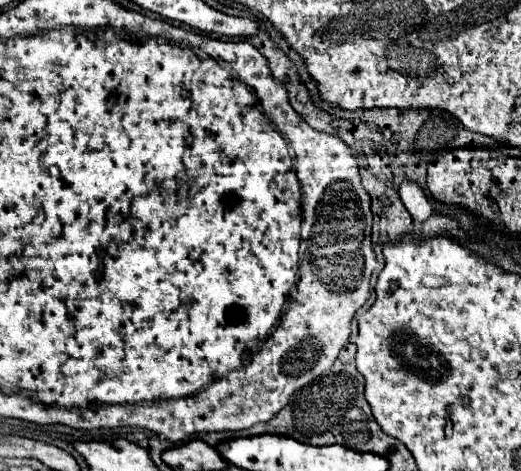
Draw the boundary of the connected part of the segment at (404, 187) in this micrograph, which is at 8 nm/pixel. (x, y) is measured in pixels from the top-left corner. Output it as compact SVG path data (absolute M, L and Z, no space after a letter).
M403 180L401 186L399 186L399 196L401 196L405 208L409 210L409 214L413 216L413 220L423 222L423 220L427 220L431 216L433 208L429 204L429 198L427 198L427 194L423 192L423 188L417 182Z

